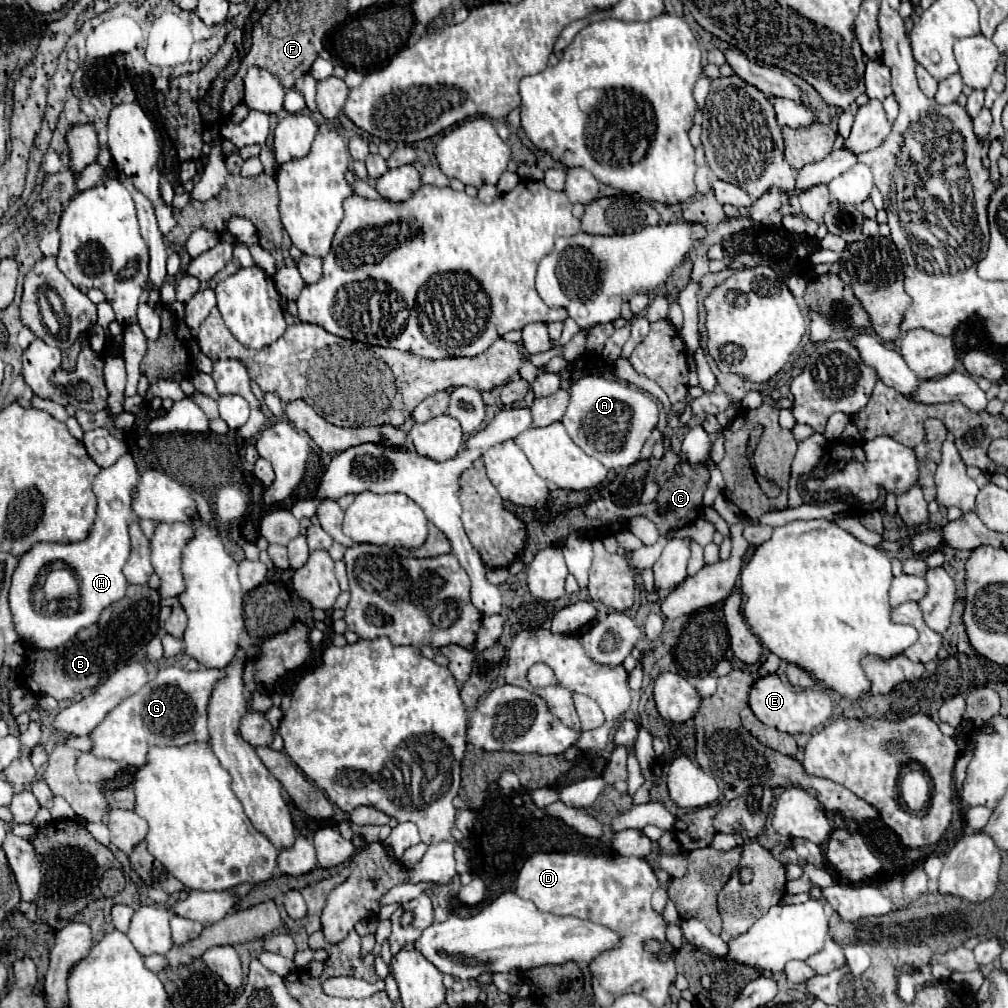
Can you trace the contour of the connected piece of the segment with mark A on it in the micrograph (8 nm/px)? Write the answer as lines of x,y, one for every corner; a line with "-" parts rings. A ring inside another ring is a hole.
586,375
570,389
570,403
562,423
570,439
590,457
598,459
606,469
626,469
640,459
640,451
658,423
656,399
644,395
618,381
608,381
600,375

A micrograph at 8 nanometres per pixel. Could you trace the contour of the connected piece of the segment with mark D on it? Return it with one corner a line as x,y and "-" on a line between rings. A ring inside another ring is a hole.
534,853
524,867
518,873
516,879
516,893
522,899
532,901
540,911
550,911
554,915
572,915
578,919
588,919
592,923
604,925
612,929
616,935
622,937
622,943
614,949
604,951
602,955
594,957
590,961
590,973
592,973
592,989
596,1003
602,1007
608,1007
614,1003
616,997
626,993
638,993
646,997
652,1005
664,1007
668,1001
668,989
676,979
676,967
674,959
660,961
658,955
652,955
646,951
646,941
656,939
660,943
666,941
666,923
662,921
662,915
656,913
650,905
652,893
660,887
654,871
650,865
640,857
620,857
620,855
594,855
594,853

